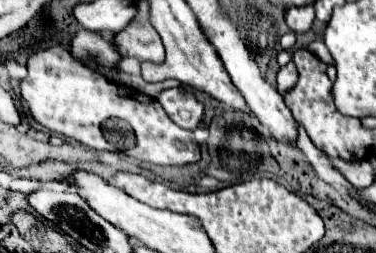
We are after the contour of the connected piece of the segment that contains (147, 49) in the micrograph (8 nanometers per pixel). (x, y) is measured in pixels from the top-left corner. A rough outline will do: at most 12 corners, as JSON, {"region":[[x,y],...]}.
{"region":[[135,19],[115,35],[125,57],[161,63],[165,49],[149,23]]}

